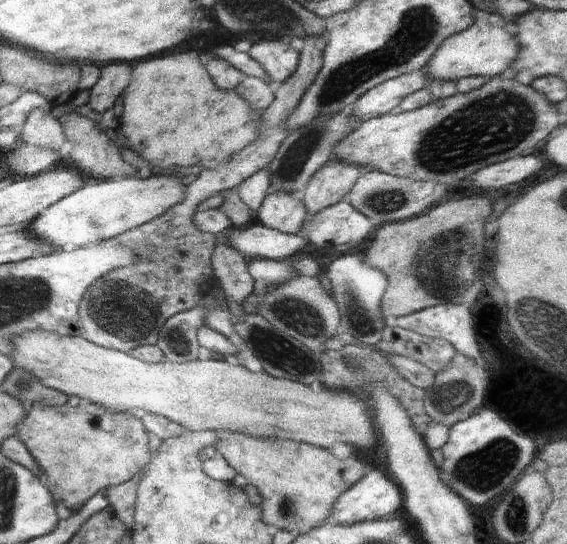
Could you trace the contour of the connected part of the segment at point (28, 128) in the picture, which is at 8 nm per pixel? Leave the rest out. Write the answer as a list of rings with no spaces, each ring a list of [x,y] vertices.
[[[32,109],[21,127],[22,140],[30,146],[39,146],[56,150],[67,145],[63,126],[56,112],[44,109]]]

